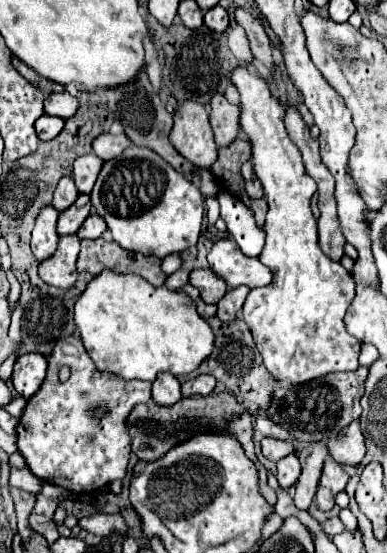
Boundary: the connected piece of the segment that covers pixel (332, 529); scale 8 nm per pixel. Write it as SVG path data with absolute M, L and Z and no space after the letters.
M333 517L333 519L327 519L327 521L323 521L323 533L325 535L339 535L340 533L343 533L345 531L345 525L341 523L341 519L339 517Z

